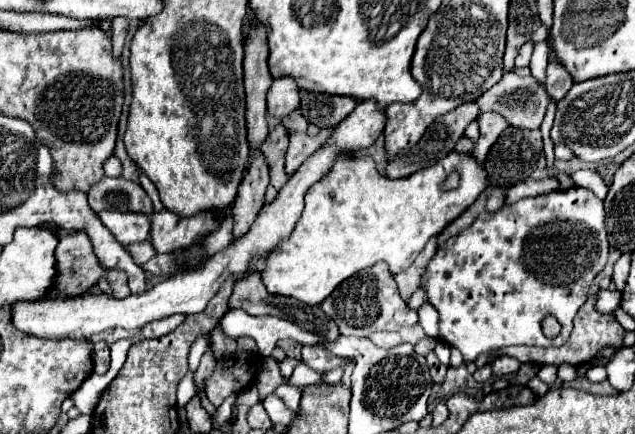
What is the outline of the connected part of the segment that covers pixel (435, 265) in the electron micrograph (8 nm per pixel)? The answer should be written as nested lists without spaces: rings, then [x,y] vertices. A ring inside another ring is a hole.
[[[579,186],[523,198],[497,212],[481,214],[469,228],[449,238],[435,252],[421,278],[429,302],[441,316],[441,342],[459,348],[465,362],[503,346],[563,346],[571,336],[575,314],[587,300],[593,278],[607,264],[609,244],[603,222],[603,202],[591,190]],[[547,314],[553,314],[561,324],[561,334],[555,338],[547,338],[541,332],[541,320]]]

